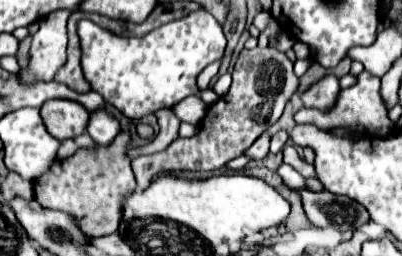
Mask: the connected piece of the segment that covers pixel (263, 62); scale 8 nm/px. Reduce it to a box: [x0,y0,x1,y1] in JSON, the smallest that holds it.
[133,48,299,188]

